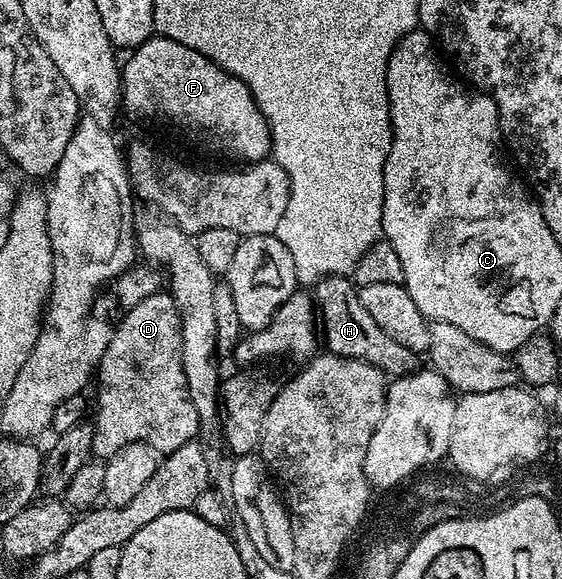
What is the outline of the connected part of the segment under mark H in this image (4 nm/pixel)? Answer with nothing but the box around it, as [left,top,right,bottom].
[314,276,412,377]

